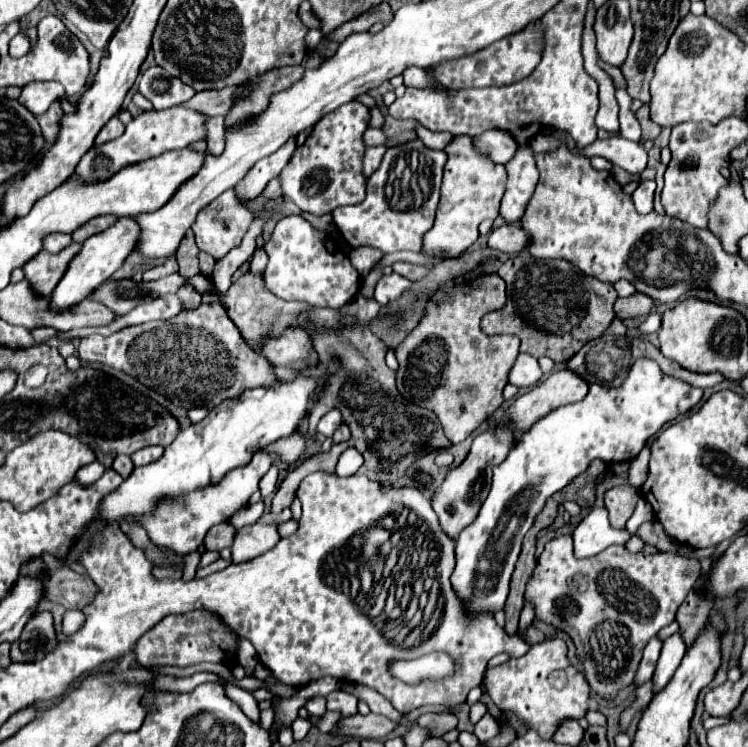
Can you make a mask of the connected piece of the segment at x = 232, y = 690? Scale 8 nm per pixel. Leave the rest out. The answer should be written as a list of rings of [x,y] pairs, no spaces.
[[[225,685],[223,689],[225,689],[227,697],[233,699],[233,701],[241,707],[241,711],[243,711],[251,721],[259,723],[259,705],[257,705],[255,697],[253,697],[249,691],[241,689],[239,685]]]

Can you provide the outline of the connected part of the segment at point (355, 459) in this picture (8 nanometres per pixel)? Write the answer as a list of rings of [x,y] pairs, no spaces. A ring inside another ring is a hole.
[[[349,447],[347,451],[341,453],[339,463],[337,463],[337,467],[335,467],[335,473],[337,473],[339,477],[347,477],[347,475],[357,473],[361,465],[363,465],[361,453],[359,453],[355,447]]]

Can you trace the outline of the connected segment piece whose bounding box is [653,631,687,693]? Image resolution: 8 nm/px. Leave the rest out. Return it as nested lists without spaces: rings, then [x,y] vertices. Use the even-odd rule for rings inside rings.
[[[681,631],[673,633],[669,639],[663,641],[663,649],[661,649],[661,657],[657,661],[657,669],[653,673],[653,681],[655,681],[655,693],[659,693],[667,681],[673,677],[675,669],[679,667],[683,655],[687,651],[687,645],[681,637]]]

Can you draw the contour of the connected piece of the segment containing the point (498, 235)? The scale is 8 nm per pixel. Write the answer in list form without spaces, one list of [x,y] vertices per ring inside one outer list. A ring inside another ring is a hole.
[[[505,223],[499,225],[491,231],[489,235],[489,247],[501,253],[523,253],[529,247],[529,233],[525,233],[525,229],[521,229],[519,223]]]

